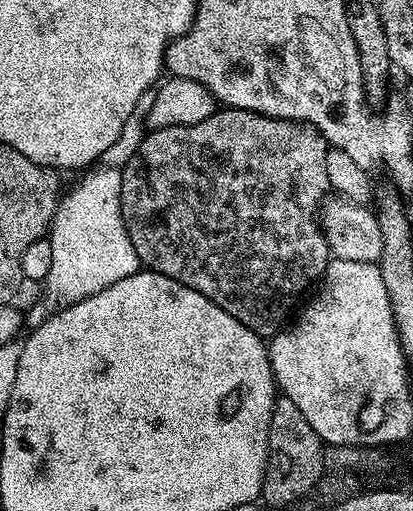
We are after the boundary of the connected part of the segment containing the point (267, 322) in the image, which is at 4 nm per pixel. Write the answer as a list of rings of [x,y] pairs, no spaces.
[[[229,108],[215,109],[214,114],[208,116],[208,120],[200,120],[200,124],[150,130],[139,144],[136,157],[128,159],[120,170],[122,173],[120,212],[123,214],[128,236],[132,240],[132,248],[136,248],[139,263],[147,270],[154,270],[200,292],[200,296],[208,296],[208,300],[212,300],[212,304],[220,304],[220,308],[224,308],[228,316],[236,316],[236,320],[240,320],[244,328],[252,328],[252,332],[263,336],[277,334],[291,317],[290,305],[310,285],[313,287],[321,279],[332,257],[319,218],[320,207],[330,190],[326,171],[327,149],[326,138],[312,124]]]

